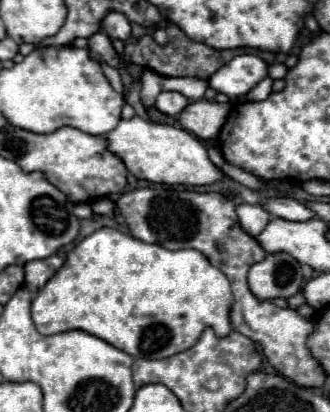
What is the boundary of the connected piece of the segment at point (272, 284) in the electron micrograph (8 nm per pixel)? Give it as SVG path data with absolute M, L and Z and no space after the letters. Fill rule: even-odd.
M286 252L266 254L262 262L250 266L248 286L260 300L290 298L302 286L300 264Z

